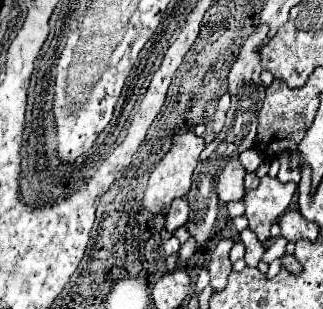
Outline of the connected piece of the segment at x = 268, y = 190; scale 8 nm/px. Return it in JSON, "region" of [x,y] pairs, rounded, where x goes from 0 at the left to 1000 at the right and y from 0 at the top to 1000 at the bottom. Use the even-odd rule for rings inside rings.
{"region":[[[820,570],[783,621],[759,628],[759,706],[771,712],[771,738],[808,783],[833,770],[839,725],[889,680],[913,621],[920,595],[876,595],[858,576]]]}

